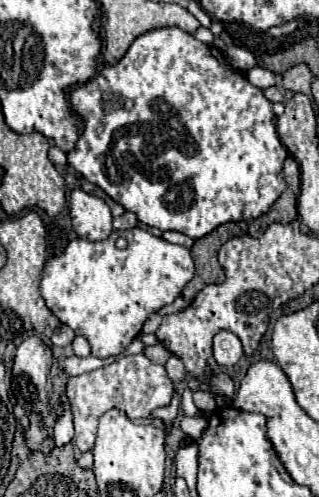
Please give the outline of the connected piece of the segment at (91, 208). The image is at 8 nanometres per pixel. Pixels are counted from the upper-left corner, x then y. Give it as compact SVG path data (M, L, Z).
M83 189L71 193L71 223L75 233L87 241L103 241L111 235L113 217L107 203Z

